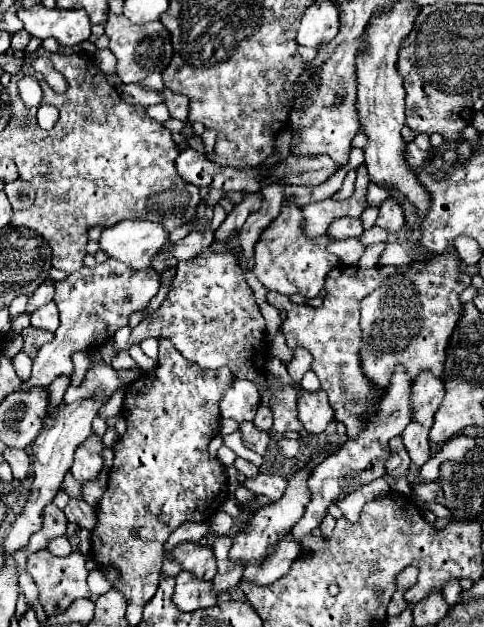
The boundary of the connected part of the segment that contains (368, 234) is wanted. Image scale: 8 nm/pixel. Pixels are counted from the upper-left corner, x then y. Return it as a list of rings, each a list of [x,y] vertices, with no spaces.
[[[373,225],[371,229],[367,229],[367,231],[363,231],[363,235],[359,237],[361,239],[361,243],[363,245],[369,245],[369,243],[379,243],[379,241],[389,241],[389,231],[383,231],[383,227],[377,227],[377,225]]]

